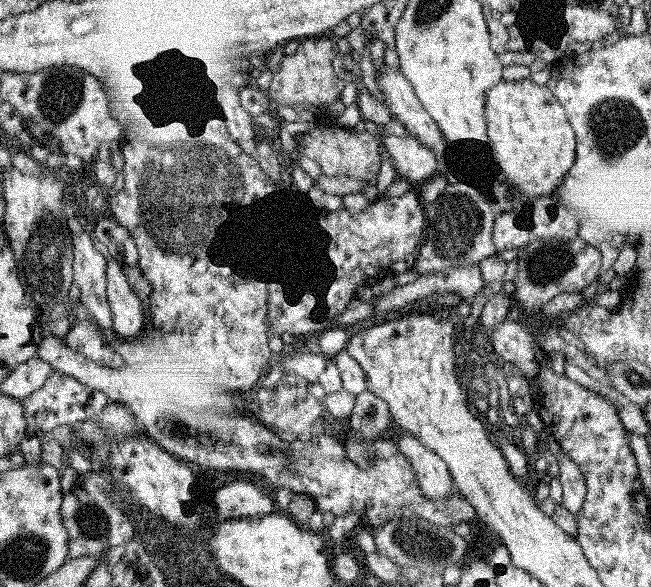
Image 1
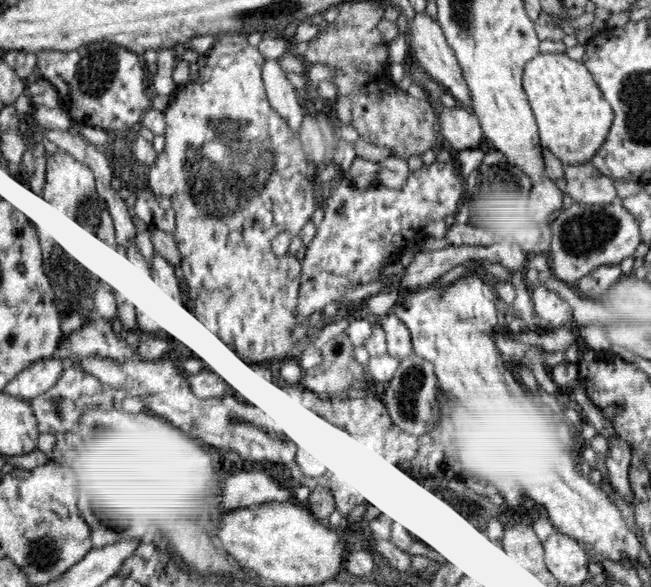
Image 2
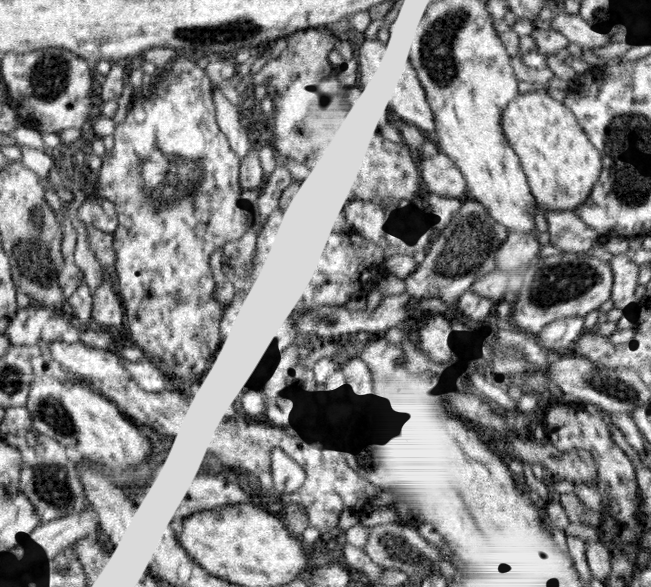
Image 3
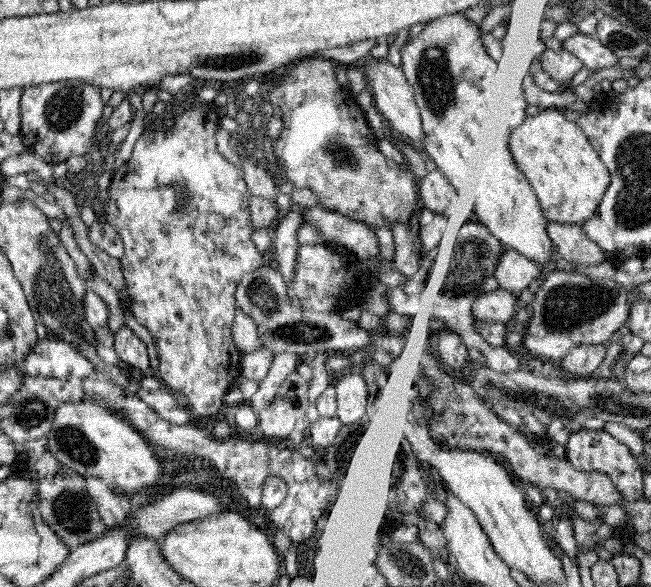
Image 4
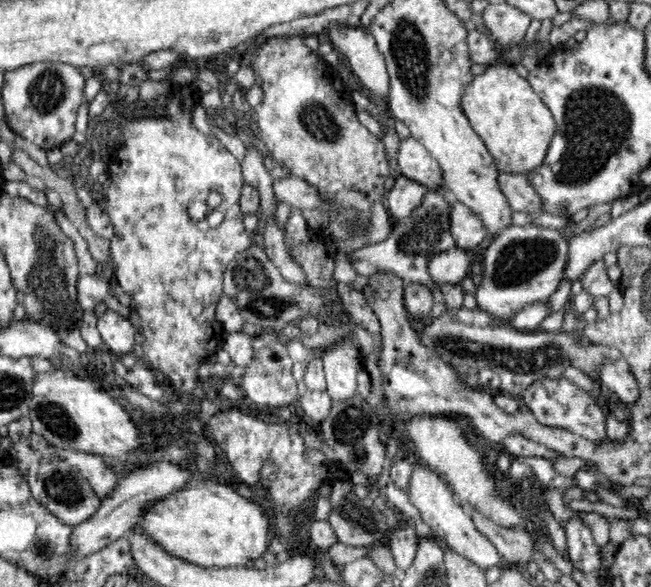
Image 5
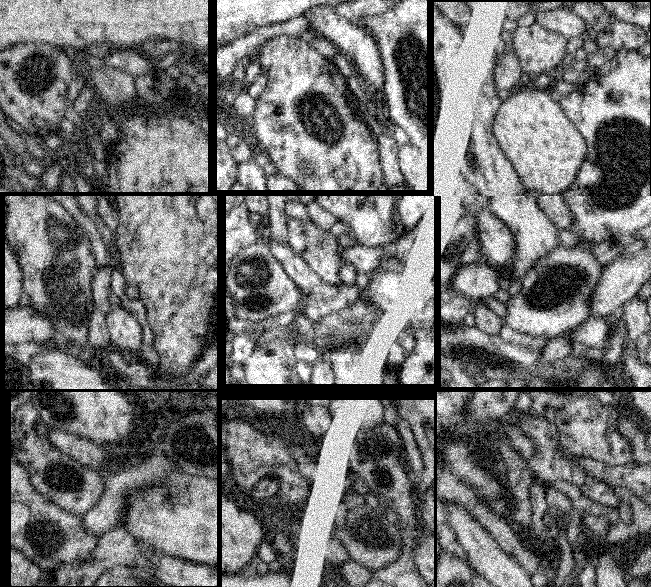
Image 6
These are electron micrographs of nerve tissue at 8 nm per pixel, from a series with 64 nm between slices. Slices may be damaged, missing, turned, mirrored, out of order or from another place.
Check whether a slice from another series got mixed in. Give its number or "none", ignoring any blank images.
none

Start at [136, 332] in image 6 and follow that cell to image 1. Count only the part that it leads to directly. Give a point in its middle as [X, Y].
[126, 310]

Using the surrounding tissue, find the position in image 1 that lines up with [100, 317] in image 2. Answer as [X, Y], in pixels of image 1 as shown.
[80, 324]

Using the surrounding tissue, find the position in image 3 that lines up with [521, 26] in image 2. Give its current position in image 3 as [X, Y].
[501, 65]

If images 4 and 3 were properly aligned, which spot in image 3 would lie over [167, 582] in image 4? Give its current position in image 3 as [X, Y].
[174, 566]

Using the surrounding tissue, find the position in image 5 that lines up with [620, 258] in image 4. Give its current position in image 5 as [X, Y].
[568, 208]

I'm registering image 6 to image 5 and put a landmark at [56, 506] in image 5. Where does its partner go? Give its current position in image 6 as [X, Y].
[55, 495]

